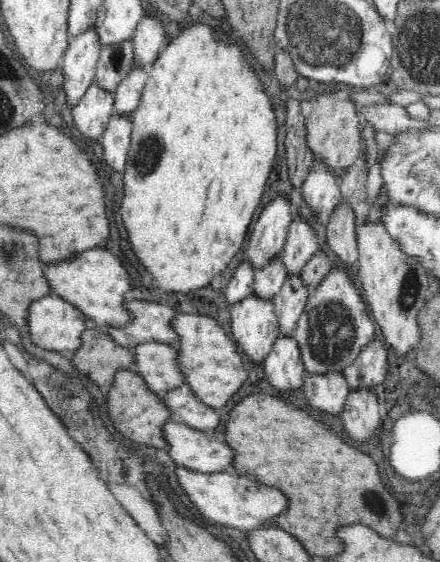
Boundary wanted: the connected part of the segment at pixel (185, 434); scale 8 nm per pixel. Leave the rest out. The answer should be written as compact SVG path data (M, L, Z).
M169 418L160 428L168 456L180 467L200 473L223 472L231 468L233 452L210 432L190 428Z

